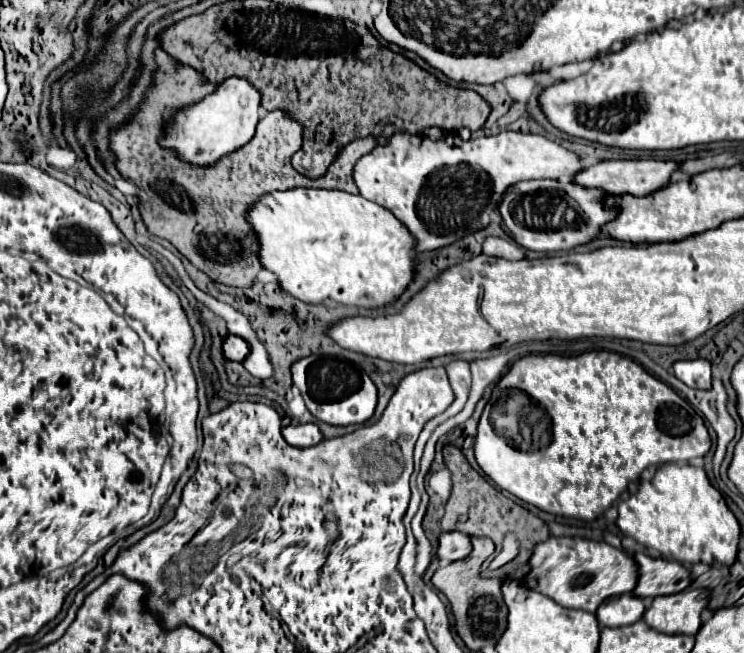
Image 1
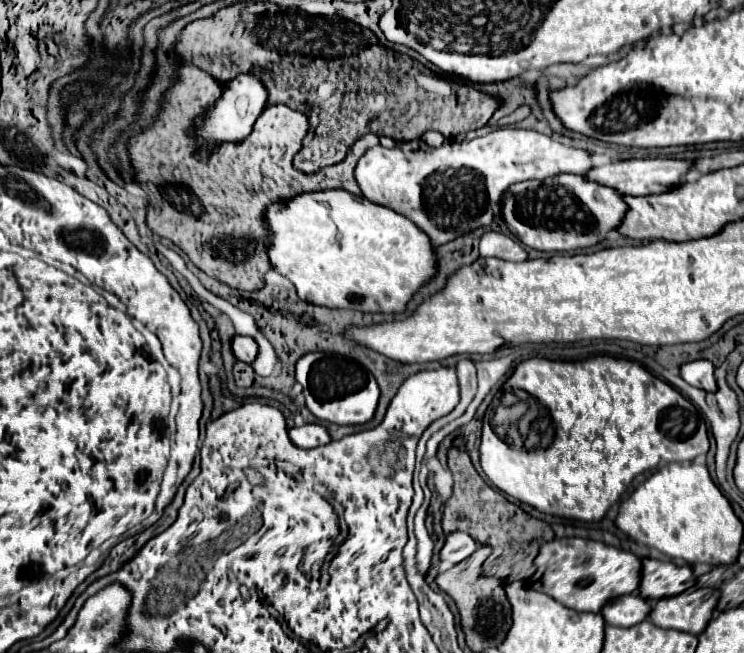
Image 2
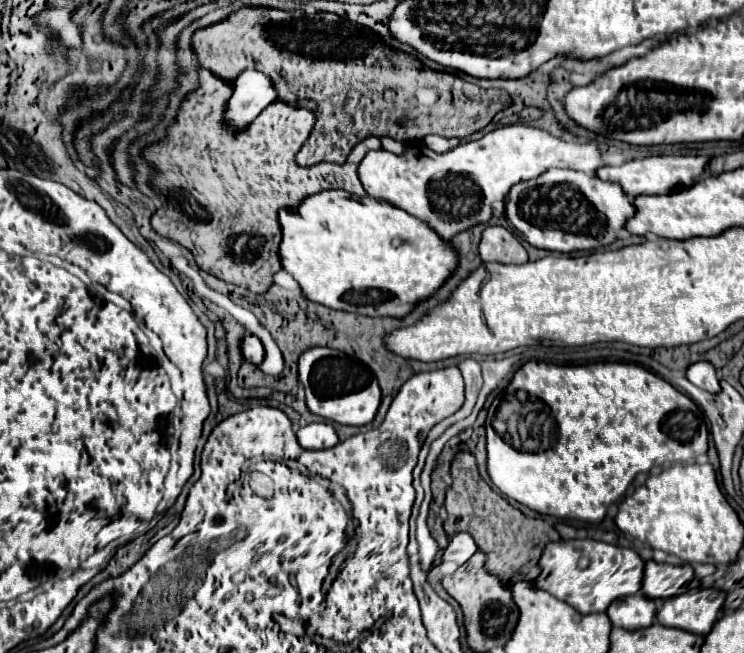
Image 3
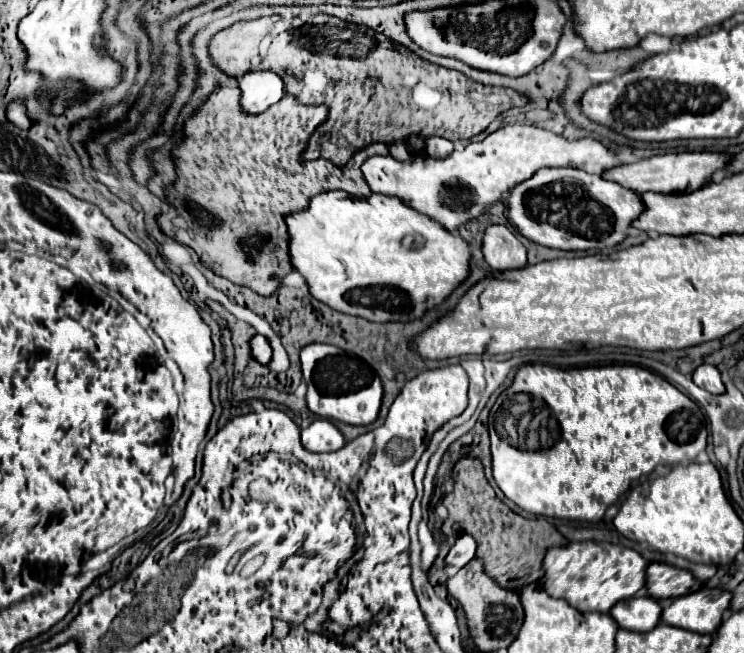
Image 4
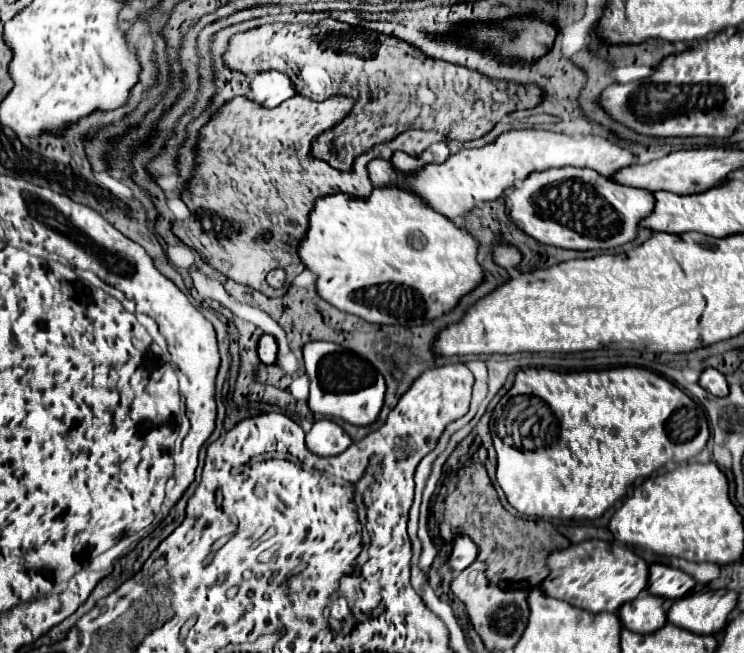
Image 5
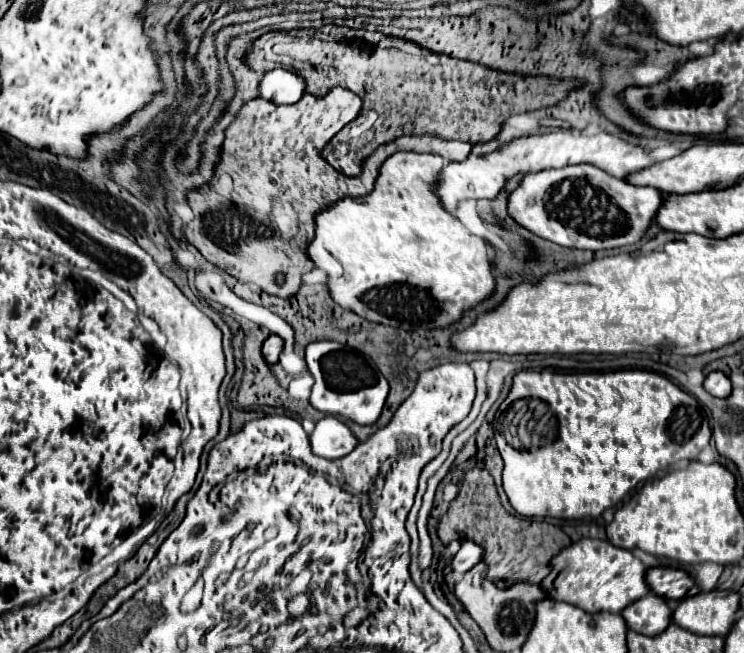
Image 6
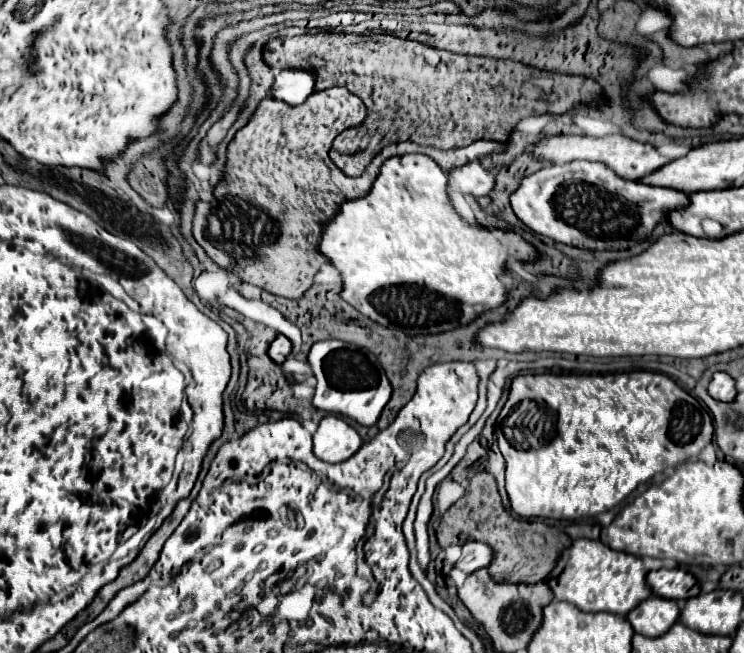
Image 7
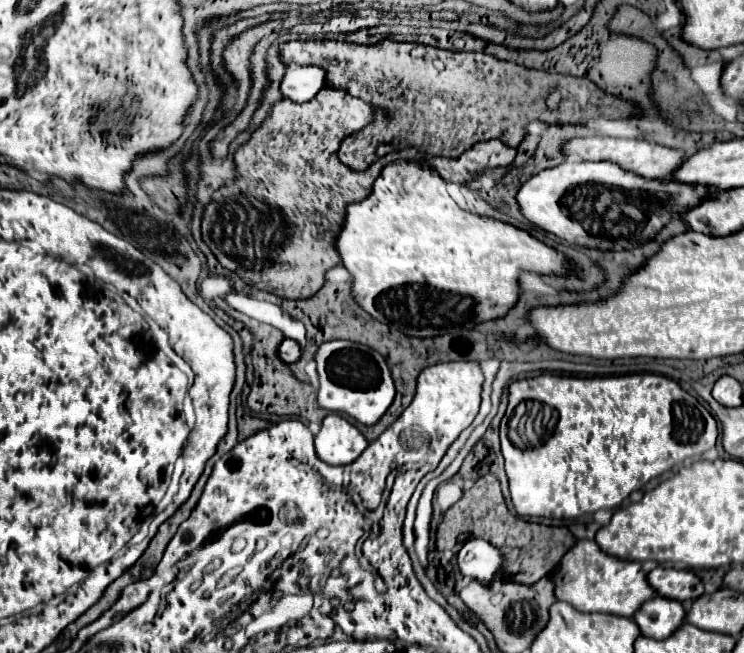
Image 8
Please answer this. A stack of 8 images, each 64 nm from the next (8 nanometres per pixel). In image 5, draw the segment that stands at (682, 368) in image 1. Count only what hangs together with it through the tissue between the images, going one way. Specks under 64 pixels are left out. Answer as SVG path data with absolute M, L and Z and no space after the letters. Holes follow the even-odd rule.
M708 368L702 372L700 376L700 386L714 394L714 396L726 396L728 394L728 382L726 382L726 376L714 368Z

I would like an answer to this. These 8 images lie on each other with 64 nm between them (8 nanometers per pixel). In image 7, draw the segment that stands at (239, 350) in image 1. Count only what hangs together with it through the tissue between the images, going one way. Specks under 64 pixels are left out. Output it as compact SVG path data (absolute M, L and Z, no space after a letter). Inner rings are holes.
M278 336L278 338L270 344L270 354L276 358L278 364L282 364L282 362L288 358L290 352L292 352L292 342L286 340L284 336Z

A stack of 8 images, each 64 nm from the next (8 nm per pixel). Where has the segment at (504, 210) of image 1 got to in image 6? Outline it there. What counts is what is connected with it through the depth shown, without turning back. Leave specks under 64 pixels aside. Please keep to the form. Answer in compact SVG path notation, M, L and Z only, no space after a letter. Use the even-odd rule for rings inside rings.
M592 164L546 168L526 174L508 198L510 216L540 238L568 248L612 250L636 244L664 202L664 192L632 186Z

